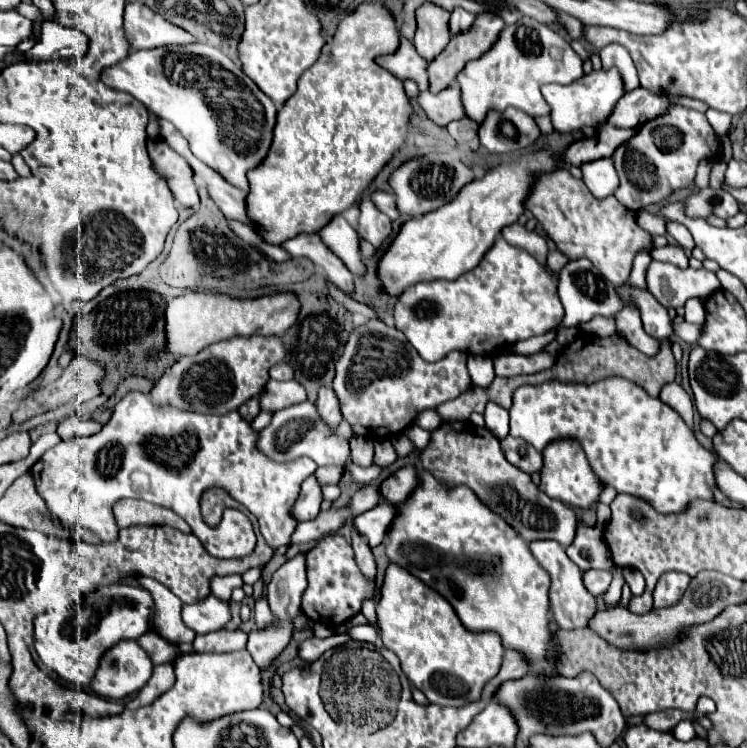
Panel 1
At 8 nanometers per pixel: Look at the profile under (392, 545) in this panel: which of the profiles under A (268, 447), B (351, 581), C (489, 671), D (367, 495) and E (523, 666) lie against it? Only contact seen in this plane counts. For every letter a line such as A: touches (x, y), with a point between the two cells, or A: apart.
A: apart
B: apart
C: touches (450, 604)
D: apart
E: touches (523, 656)

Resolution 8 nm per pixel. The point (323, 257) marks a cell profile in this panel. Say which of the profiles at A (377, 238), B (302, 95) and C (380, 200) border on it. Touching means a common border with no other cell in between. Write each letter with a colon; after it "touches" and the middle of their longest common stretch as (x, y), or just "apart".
A: apart
B: touches (299, 234)
C: apart

